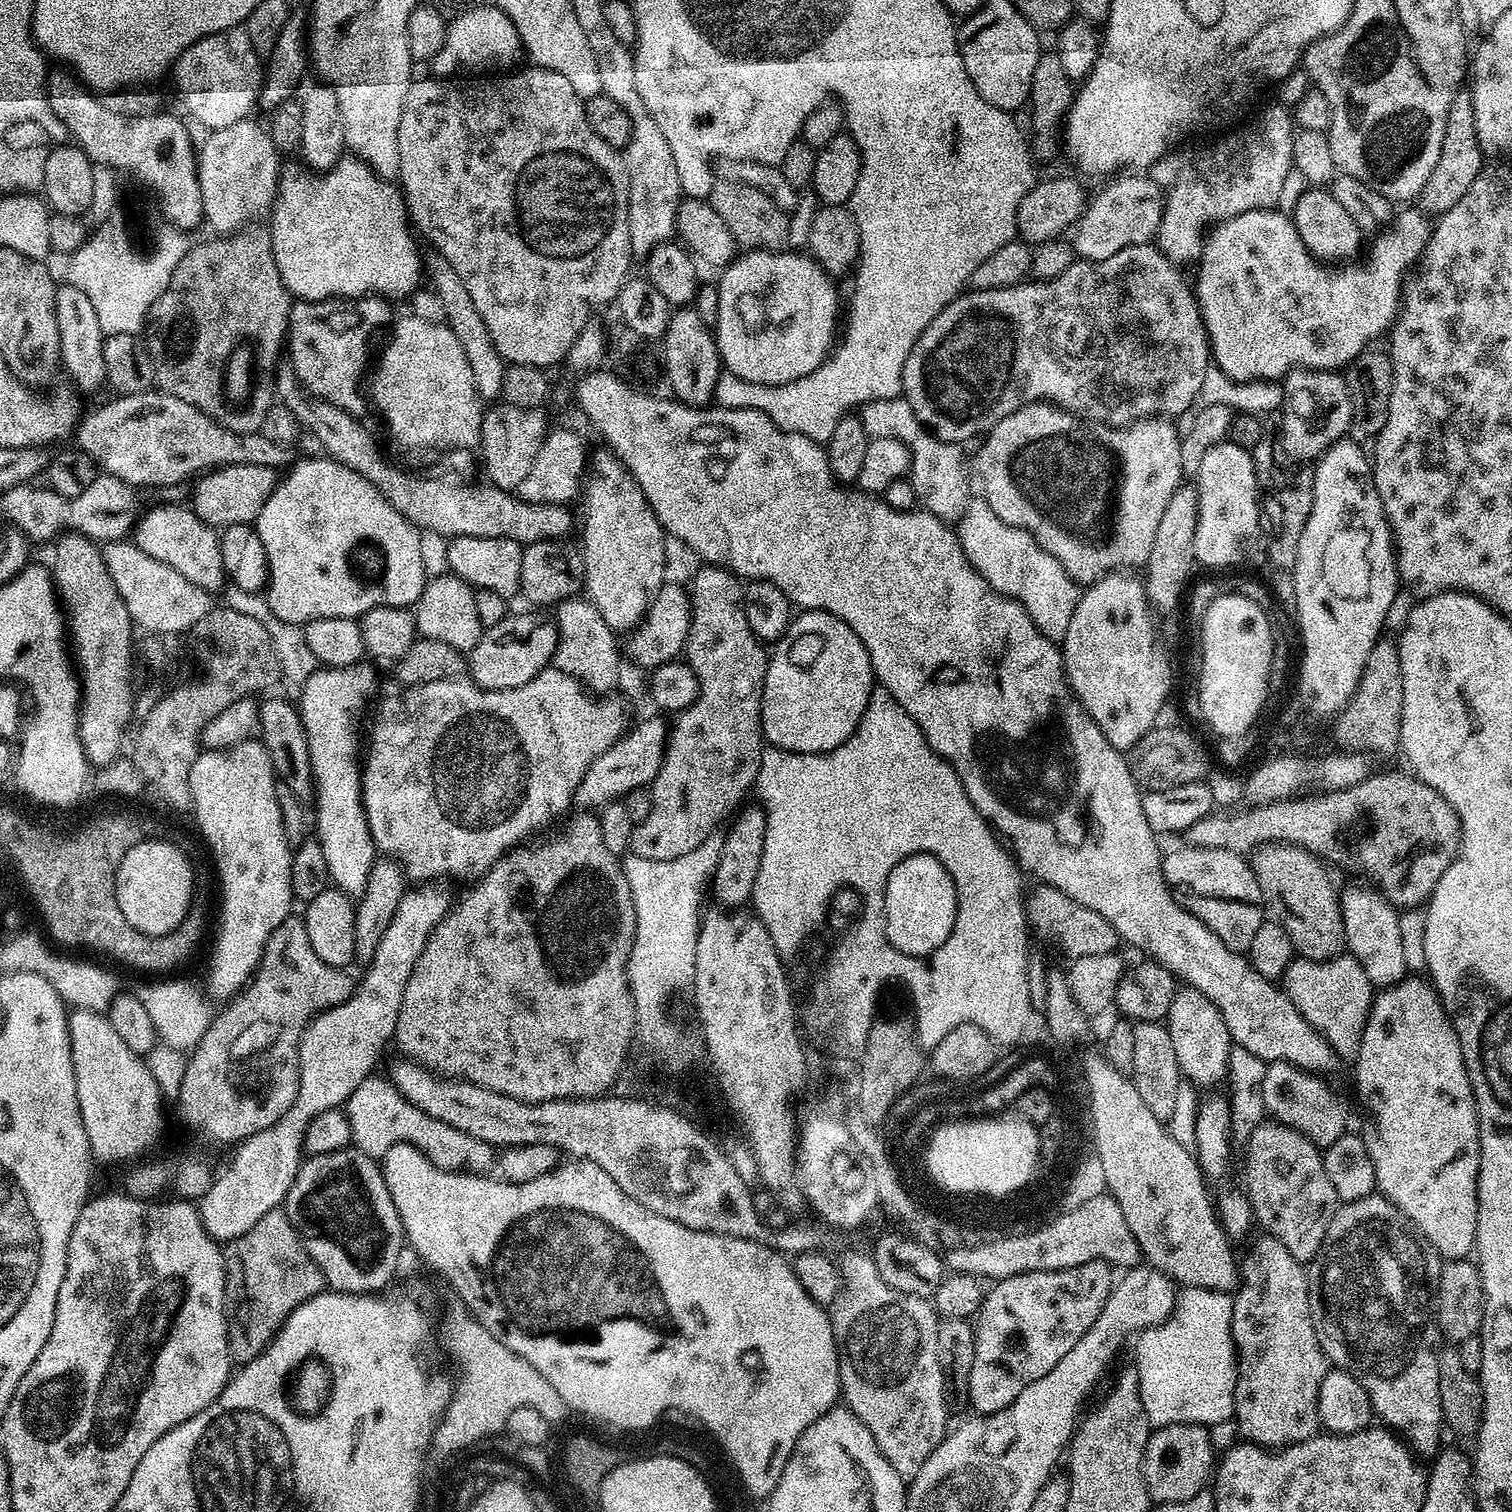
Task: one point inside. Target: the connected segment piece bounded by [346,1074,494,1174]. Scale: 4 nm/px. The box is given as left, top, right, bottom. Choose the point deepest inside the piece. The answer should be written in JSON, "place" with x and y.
{"place":[380,1116]}

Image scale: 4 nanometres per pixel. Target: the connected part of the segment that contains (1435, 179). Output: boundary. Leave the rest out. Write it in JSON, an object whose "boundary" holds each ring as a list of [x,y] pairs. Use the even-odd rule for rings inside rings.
{"boundary":[[[1468,90],[1457,92],[1454,102],[1450,102],[1450,114],[1446,118],[1446,134],[1442,138],[1442,154],[1438,154],[1438,163],[1420,191],[1418,204],[1429,217],[1438,218],[1450,206],[1455,206],[1474,186],[1474,178],[1478,178],[1480,169],[1485,167],[1486,156],[1480,147],[1478,130],[1474,126],[1474,102]],[[1421,204],[1421,205],[1420,205]]]}

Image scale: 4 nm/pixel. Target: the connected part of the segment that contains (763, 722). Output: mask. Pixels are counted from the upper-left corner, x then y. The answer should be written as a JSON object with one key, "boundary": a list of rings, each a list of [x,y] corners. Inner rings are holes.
{"boundary":[[[801,611],[793,615],[788,629],[771,645],[762,690],[760,725],[764,739],[783,752],[829,752],[846,742],[860,725],[874,691],[872,659],[858,634],[828,612]]]}

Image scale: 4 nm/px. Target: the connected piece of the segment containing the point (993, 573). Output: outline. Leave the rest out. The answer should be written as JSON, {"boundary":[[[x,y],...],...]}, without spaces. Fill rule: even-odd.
{"boundary":[[[972,498],[968,509],[958,521],[960,545],[966,558],[995,592],[1001,592],[1011,600],[1017,600],[1030,614],[1034,626],[1043,636],[1063,641],[1074,606],[1080,598],[1081,589],[1071,580],[1064,567],[1024,528],[1010,526],[990,510],[983,498]]]}

